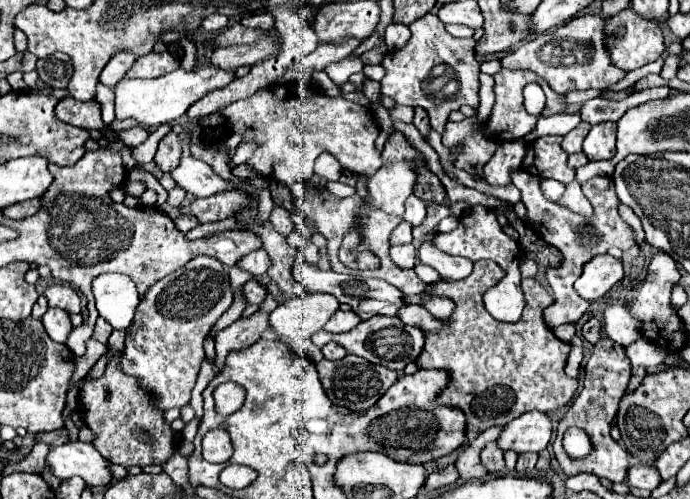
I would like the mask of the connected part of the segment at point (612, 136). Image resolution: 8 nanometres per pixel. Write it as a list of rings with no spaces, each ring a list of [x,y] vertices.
[[[604,122],[594,126],[584,138],[584,154],[588,160],[610,160],[616,154],[616,124]]]

